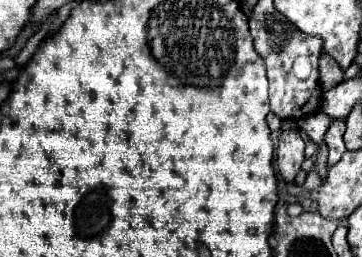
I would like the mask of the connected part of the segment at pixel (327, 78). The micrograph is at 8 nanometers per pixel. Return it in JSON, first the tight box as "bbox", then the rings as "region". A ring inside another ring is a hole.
{"bbox":[321,53,343,89],"region":[[[327,53],[321,57],[321,87],[323,89],[331,89],[333,85],[339,85],[343,81],[343,69],[337,67],[337,63],[333,61],[333,57],[329,57]]]}

